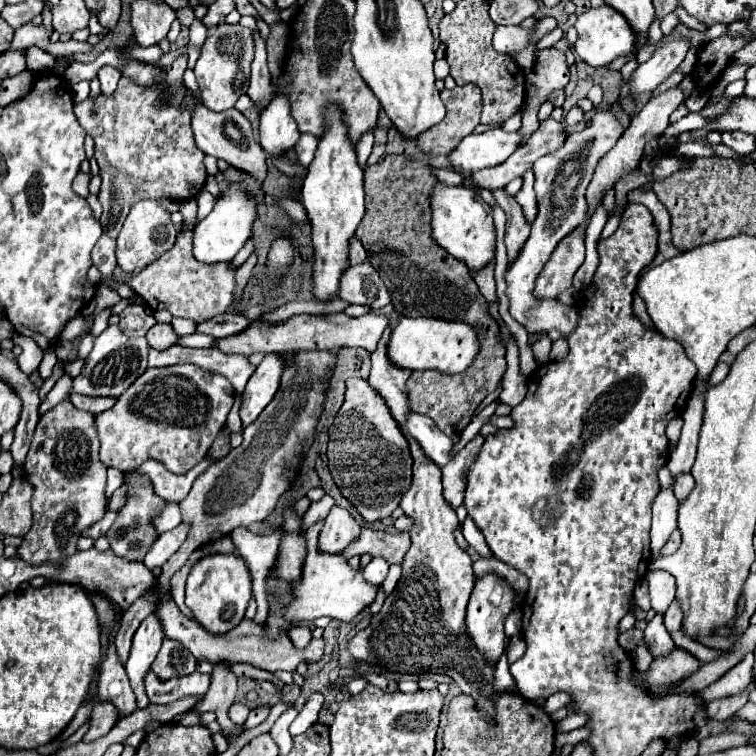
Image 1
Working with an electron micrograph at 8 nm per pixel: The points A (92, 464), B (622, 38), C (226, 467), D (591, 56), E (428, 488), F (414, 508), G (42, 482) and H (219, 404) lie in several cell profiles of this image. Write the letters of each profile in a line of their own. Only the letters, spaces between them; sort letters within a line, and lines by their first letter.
A G
B D
C
E F
H

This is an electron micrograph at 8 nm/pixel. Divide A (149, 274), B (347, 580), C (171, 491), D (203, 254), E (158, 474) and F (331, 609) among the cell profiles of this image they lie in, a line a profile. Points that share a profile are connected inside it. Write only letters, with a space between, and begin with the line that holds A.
A
B F
C E
D

